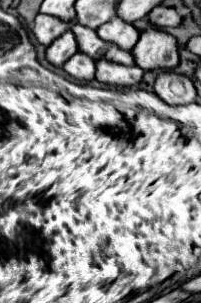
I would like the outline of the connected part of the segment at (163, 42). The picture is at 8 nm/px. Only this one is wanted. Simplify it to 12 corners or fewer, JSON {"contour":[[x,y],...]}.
{"contour":[[150,27],[132,47],[136,65],[174,69],[178,41]]}

